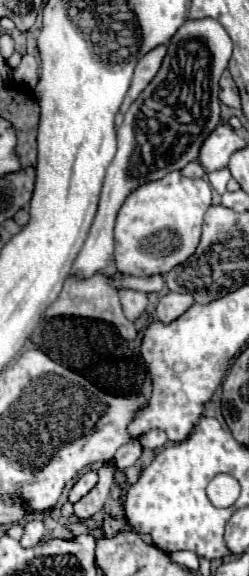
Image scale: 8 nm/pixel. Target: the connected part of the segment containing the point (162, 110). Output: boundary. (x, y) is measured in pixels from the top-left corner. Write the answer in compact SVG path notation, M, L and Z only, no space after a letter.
M212 18L186 20L172 36L162 68L148 88L134 100L118 128L118 152L110 162L100 194L98 212L84 248L74 260L72 276L90 278L104 270L114 250L114 220L126 196L150 180L160 180L172 170L182 170L200 154L204 140L220 124L218 80L232 56L232 40L224 26Z

